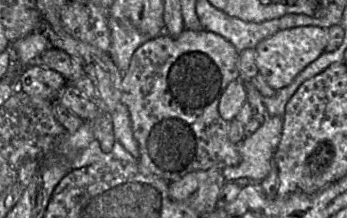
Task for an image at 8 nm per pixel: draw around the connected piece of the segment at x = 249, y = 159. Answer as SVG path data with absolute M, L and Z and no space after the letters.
M270 116L254 133L236 144L241 161L236 166L227 166L221 170L226 181L248 178L252 182L260 182L265 179L273 168L282 125L282 118Z

